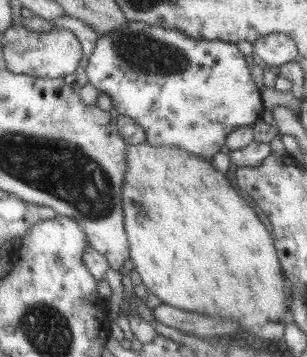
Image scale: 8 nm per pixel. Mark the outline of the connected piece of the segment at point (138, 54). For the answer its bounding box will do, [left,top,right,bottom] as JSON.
[85,21,264,162]

